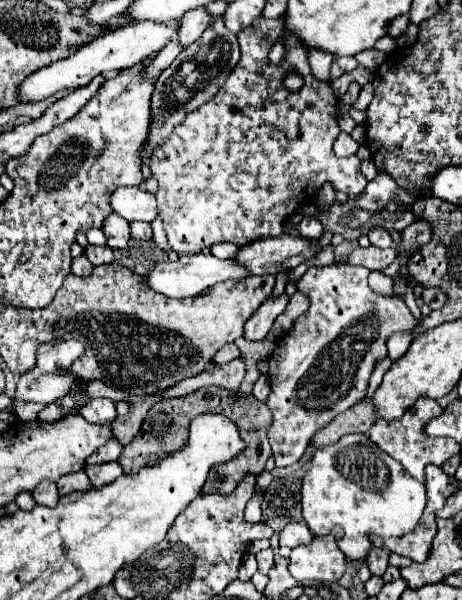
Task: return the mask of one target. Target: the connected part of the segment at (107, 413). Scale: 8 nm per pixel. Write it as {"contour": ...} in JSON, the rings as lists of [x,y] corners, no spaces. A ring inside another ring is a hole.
{"contour":[[[93,398],[87,406],[81,408],[81,416],[91,422],[91,424],[97,424],[97,426],[103,426],[103,424],[109,424],[117,418],[115,414],[115,402],[109,400],[109,398]]]}

